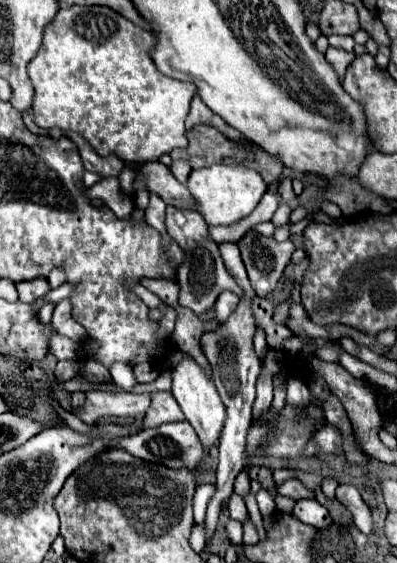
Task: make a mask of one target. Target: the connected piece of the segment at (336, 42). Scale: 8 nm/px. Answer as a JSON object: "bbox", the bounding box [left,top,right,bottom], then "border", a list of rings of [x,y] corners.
{"bbox":[329,36,355,52],"border":[[[331,36],[329,44],[333,48],[341,48],[341,50],[347,50],[347,52],[353,52],[353,46],[355,46],[355,42],[353,42],[351,36]]]}

